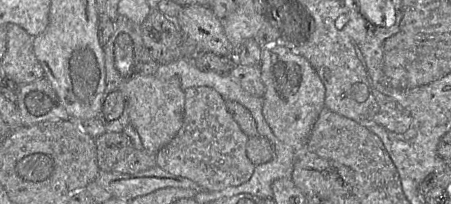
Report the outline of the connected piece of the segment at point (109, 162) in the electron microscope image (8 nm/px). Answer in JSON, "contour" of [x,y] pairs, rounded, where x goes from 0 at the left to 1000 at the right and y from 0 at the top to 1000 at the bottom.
{"contour":[[[233,647],[211,686],[224,843],[251,843],[255,804],[299,730],[277,647]]]}

